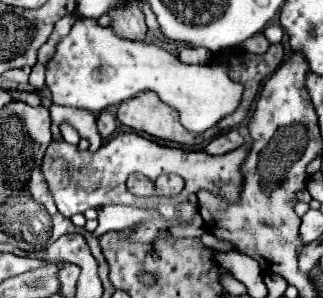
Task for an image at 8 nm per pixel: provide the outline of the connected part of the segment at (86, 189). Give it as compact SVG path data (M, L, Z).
M121 133L109 139L107 143L103 143L95 153L79 151L77 145L69 145L63 139L51 141L43 161L43 175L51 187L59 213L63 217L73 217L75 213L83 213L89 207L99 209L111 203L145 207L147 201L131 195L125 187L129 173L143 173L143 175L181 173L181 177L185 179L185 187L175 197L175 201L185 201L187 195L195 193L197 189L211 189L213 193L221 193L229 201L237 201L239 189L241 189L239 167L245 157L247 157L245 145L231 151L229 155L213 157L213 155L207 155L205 151L185 151L185 149L163 147L137 133Z

